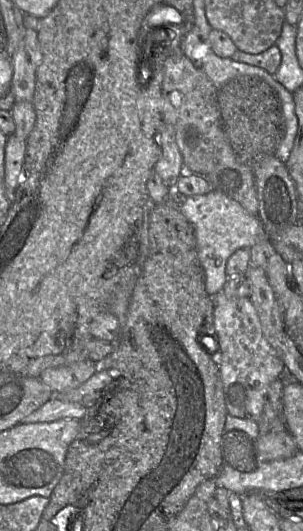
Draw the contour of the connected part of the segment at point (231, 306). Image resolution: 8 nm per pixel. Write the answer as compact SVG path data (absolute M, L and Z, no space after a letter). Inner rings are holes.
M223 289L214 297L215 332L220 343L220 377L229 415L259 421L270 384L286 373L285 364L265 338L261 322L249 298L226 297Z

